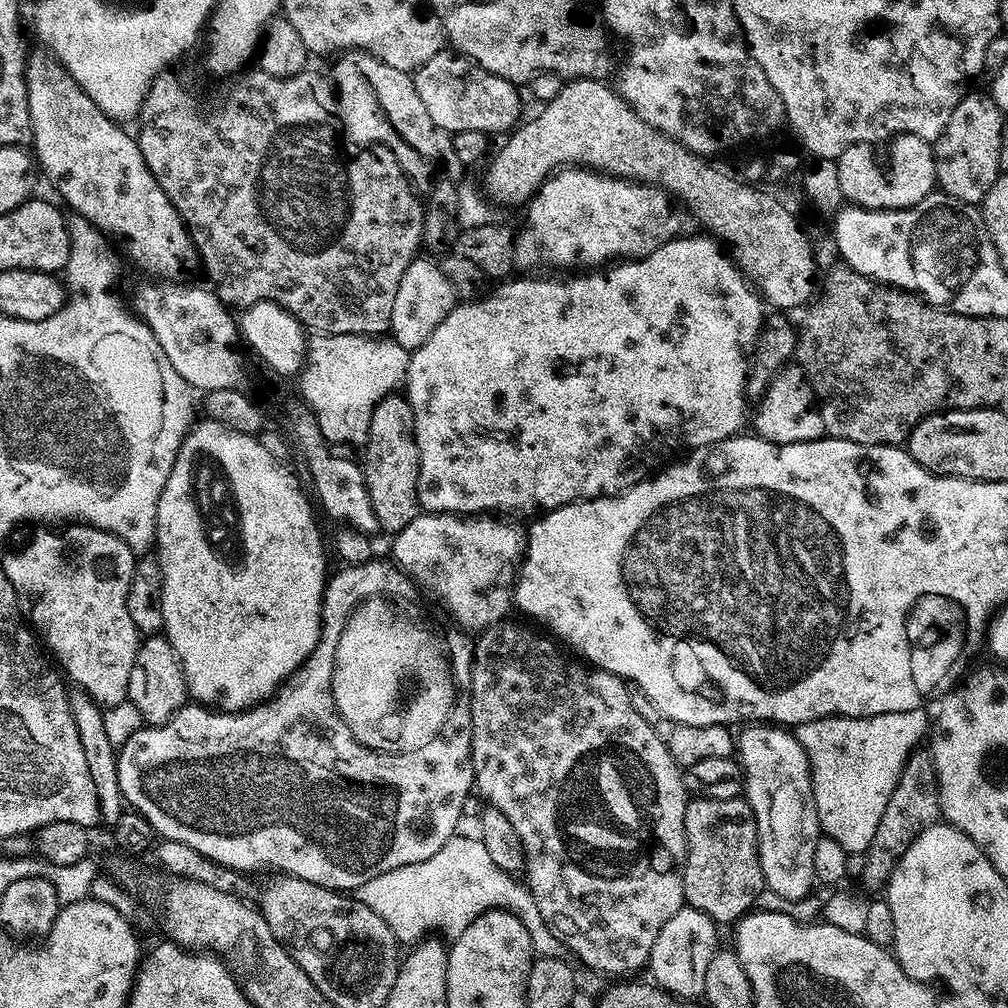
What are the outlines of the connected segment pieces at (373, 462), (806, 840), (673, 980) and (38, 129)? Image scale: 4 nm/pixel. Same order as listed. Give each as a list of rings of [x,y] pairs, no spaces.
[[[393,394],[382,398],[382,402],[374,406],[368,443],[363,445],[362,452],[364,477],[368,483],[368,491],[372,493],[372,505],[380,527],[385,533],[388,531],[388,534],[401,532],[422,512],[418,498],[420,455],[416,445],[414,410],[407,395]]]
[[[748,726],[744,733],[739,733],[735,751],[738,753],[740,768],[744,772],[744,790],[742,793],[743,799],[747,800],[748,805],[752,807],[752,811],[756,813],[756,829],[760,835],[758,841],[760,846],[760,865],[762,866],[762,874],[764,875],[764,883],[766,888],[773,891],[774,894],[781,895],[783,899],[790,901],[801,900],[806,898],[813,891],[812,884],[817,883],[816,875],[814,874],[814,846],[818,846],[820,837],[820,823],[818,822],[818,810],[814,802],[814,790],[812,789],[812,771],[810,770],[810,762],[806,750],[802,750],[802,746],[796,738],[795,731],[789,730],[784,726]]]
[[[687,904],[680,908],[678,913],[662,926],[654,940],[654,946],[651,947],[648,970],[652,972],[653,983],[680,999],[701,999],[705,990],[707,967],[710,966],[713,954],[720,948],[718,932],[718,926],[704,911]]]
[[[47,50],[29,51],[24,65],[26,78],[26,98],[30,106],[30,123],[32,125],[31,147],[39,171],[48,175],[56,192],[72,207],[77,216],[85,216],[101,233],[109,232],[112,236],[124,239],[124,248],[128,256],[142,268],[150,278],[159,278],[164,282],[176,282],[183,272],[201,263],[200,253],[196,250],[184,219],[170,202],[170,198],[158,186],[154,174],[142,158],[142,150],[137,137],[127,132],[127,127],[108,117],[70,78],[70,74]]]

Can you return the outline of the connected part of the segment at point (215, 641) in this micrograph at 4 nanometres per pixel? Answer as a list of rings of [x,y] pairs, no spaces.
[[[211,418],[197,419],[192,427],[188,429],[188,433],[184,435],[182,446],[176,455],[174,462],[174,470],[170,470],[170,478],[166,478],[166,486],[162,490],[162,498],[158,498],[158,514],[156,515],[156,543],[155,547],[160,548],[158,551],[158,559],[162,566],[162,618],[164,619],[163,635],[168,637],[168,641],[174,646],[174,650],[180,659],[180,665],[184,671],[184,680],[188,683],[189,697],[195,703],[201,706],[207,706],[212,710],[222,712],[243,712],[245,708],[252,707],[253,704],[262,704],[276,693],[276,689],[298,671],[300,666],[306,662],[306,658],[316,649],[316,643],[320,641],[320,623],[322,622],[322,602],[324,601],[324,585],[326,577],[329,575],[328,556],[324,553],[324,540],[320,537],[320,528],[316,525],[316,516],[312,513],[312,504],[308,501],[306,493],[300,489],[300,480],[284,465],[285,461],[281,457],[270,454],[270,450],[266,450],[263,442],[256,436],[247,436],[238,430],[230,430],[230,426],[226,426],[220,420]]]

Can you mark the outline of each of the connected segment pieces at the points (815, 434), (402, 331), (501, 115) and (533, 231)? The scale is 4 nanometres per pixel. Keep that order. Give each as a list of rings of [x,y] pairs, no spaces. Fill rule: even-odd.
[[[792,362],[780,369],[772,380],[768,383],[768,387],[763,389],[760,405],[755,405],[754,416],[756,412],[756,428],[755,435],[761,436],[766,442],[774,442],[775,444],[793,444],[794,442],[814,442],[815,440],[825,439],[824,423],[822,422],[822,414],[818,407],[816,393],[812,391],[812,384],[805,376],[803,368],[799,363]]]
[[[435,259],[412,260],[410,266],[406,266],[406,274],[402,274],[402,282],[398,282],[398,294],[394,294],[394,310],[390,314],[391,339],[409,350],[422,347],[426,338],[430,338],[430,334],[442,326],[442,318],[446,318],[446,314],[450,314],[457,303],[454,286],[450,286],[450,278],[442,274]]]
[[[441,50],[438,54],[434,54],[434,58],[430,58],[430,62],[416,69],[414,79],[418,98],[422,98],[426,111],[430,113],[430,118],[441,133],[455,134],[462,130],[482,130],[489,134],[495,134],[495,132],[508,134],[521,123],[521,89],[511,84],[506,78],[498,78],[498,74],[490,74],[490,70],[478,66],[468,56],[461,56],[460,53],[451,50]]]
[[[569,166],[553,172],[528,201],[526,211],[524,229],[516,232],[516,262],[524,270],[592,270],[617,258],[648,256],[682,232],[681,209],[669,193],[652,184],[638,184],[583,166]]]

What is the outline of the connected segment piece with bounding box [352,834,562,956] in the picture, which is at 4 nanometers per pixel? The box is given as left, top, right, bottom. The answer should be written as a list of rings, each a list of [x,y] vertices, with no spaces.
[[[457,834],[451,836],[438,854],[430,854],[430,858],[422,862],[386,870],[386,874],[378,874],[378,878],[370,878],[370,882],[354,888],[352,895],[356,901],[370,906],[370,910],[374,910],[374,914],[378,914],[378,918],[390,926],[397,941],[404,946],[421,943],[425,938],[439,933],[436,932],[439,928],[445,932],[445,937],[458,937],[483,912],[505,908],[520,919],[522,926],[526,926],[533,953],[560,956],[562,942],[546,918],[542,918],[542,910],[538,910],[538,902],[534,902],[532,889],[525,883],[518,884],[516,880],[513,873],[502,870],[502,866],[496,865],[494,858],[490,858],[479,835]]]

